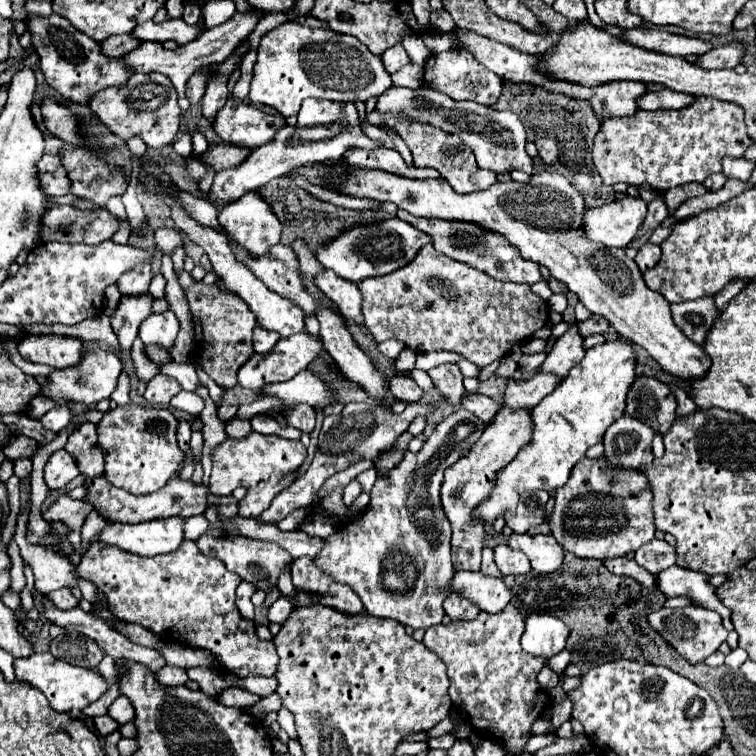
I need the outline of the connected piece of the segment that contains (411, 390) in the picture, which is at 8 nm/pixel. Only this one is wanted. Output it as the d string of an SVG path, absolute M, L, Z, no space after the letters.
M395 374L389 380L389 390L401 402L417 402L423 396L423 390L417 388L417 384L413 382L413 378L411 376L401 376L401 374Z

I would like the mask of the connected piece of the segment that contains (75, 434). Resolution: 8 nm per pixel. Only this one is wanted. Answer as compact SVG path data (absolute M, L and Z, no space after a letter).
M83 424L77 430L73 430L63 450L67 450L75 458L81 474L85 474L87 478L101 476L105 460L101 460L101 448L97 448L95 424Z

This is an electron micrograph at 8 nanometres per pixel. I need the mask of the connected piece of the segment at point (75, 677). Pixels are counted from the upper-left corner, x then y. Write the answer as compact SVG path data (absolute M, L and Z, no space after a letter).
M33 652L33 656L17 658L13 662L13 666L15 666L17 680L19 682L27 682L33 688L41 690L47 696L51 708L57 710L57 712L71 712L75 708L77 710L83 710L91 702L99 700L107 692L107 688L109 688L109 684L95 670L77 668L73 664L67 664L63 660L57 660L51 652L41 652L41 654Z

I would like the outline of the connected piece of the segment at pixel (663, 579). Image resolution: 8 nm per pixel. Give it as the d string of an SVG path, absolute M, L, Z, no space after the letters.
M671 566L671 568L665 568L663 572L659 572L655 576L655 580L657 580L657 590L663 592L667 598L689 596L689 598L693 598L695 604L719 612L727 631L734 630L731 618L729 618L729 610L721 604L721 600L717 600L715 586L711 586L707 582L707 576L703 572L689 572L685 568Z

